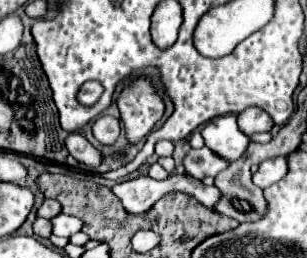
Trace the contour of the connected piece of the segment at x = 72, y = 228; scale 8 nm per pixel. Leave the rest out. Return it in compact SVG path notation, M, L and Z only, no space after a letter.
M59 214L53 220L53 234L55 236L71 236L75 232L79 232L83 228L83 220L79 220L77 216L67 216L67 214Z

